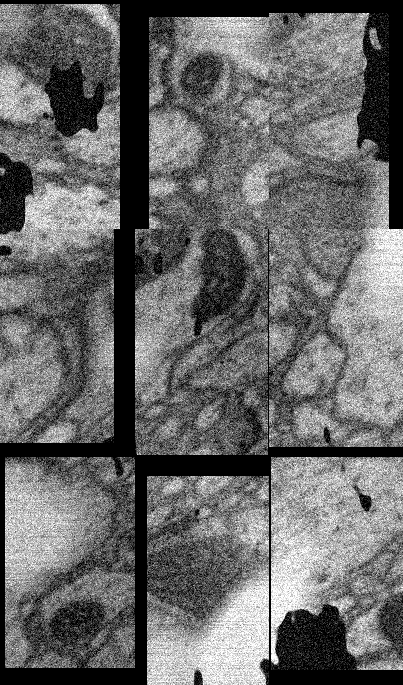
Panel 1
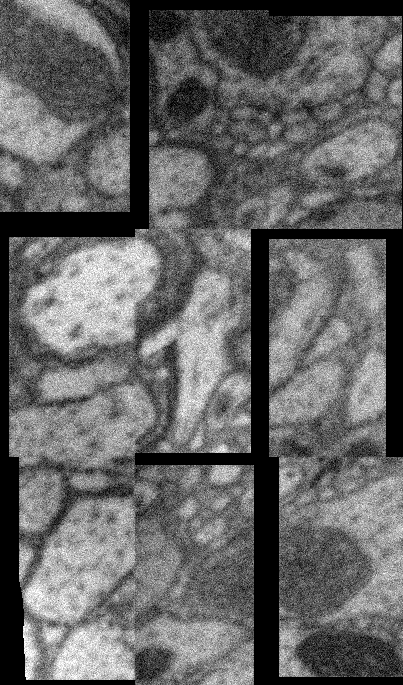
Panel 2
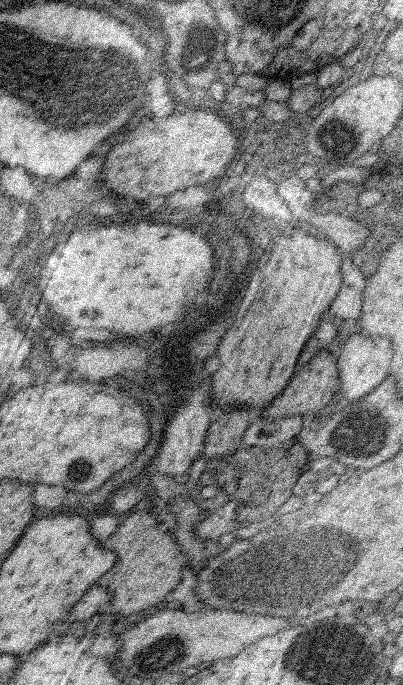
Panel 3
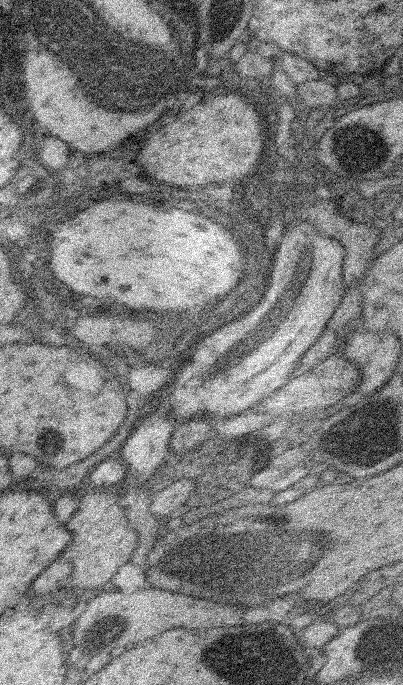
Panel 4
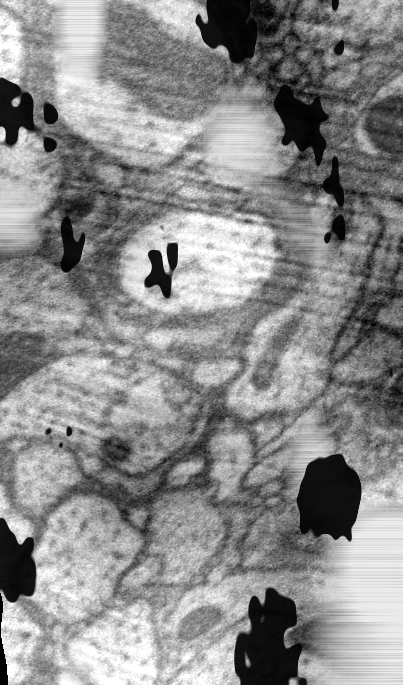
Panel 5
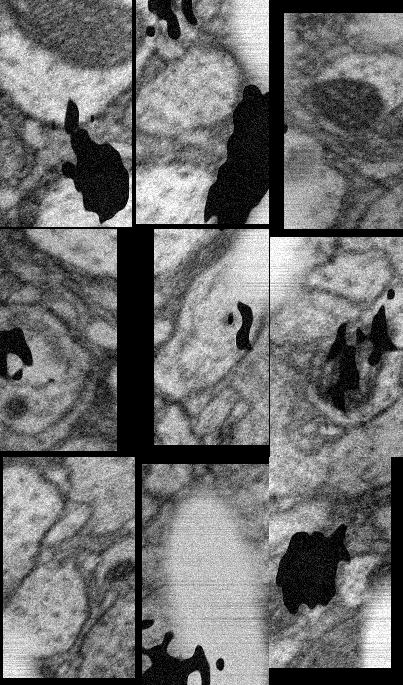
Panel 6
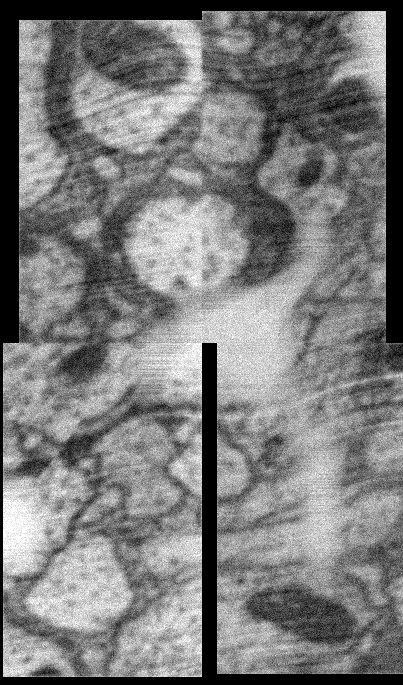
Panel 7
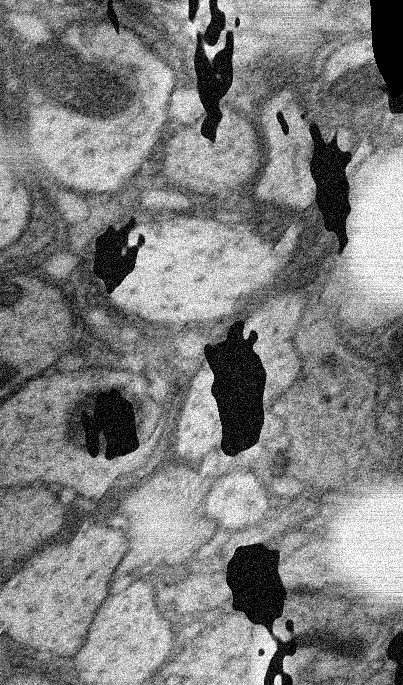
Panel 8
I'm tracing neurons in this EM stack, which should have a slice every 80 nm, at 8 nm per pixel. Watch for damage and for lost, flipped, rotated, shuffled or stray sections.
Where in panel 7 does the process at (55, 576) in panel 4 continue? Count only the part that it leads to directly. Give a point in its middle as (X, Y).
(110, 497)

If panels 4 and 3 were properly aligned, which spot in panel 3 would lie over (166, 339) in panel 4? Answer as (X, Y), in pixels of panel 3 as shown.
(184, 354)

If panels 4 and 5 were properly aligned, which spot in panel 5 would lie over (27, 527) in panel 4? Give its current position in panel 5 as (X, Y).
(93, 523)

